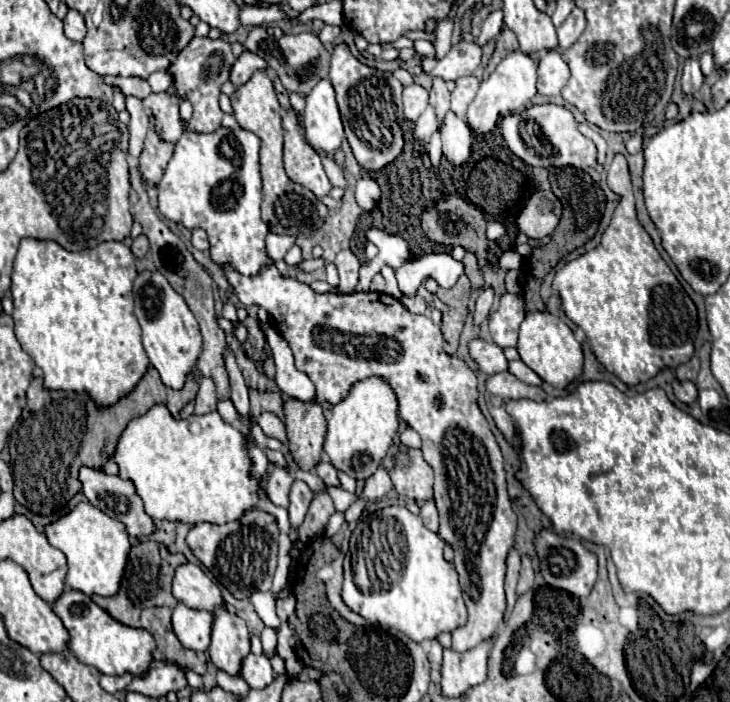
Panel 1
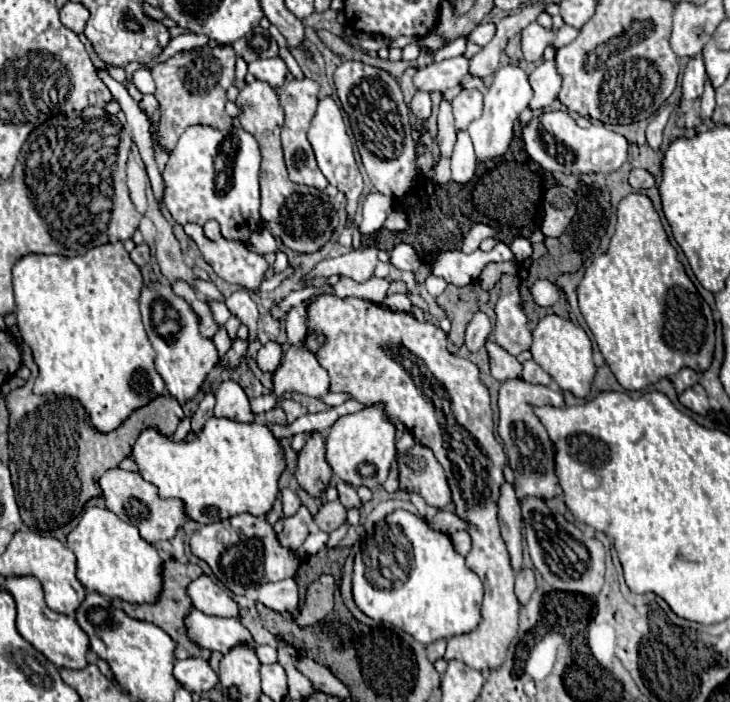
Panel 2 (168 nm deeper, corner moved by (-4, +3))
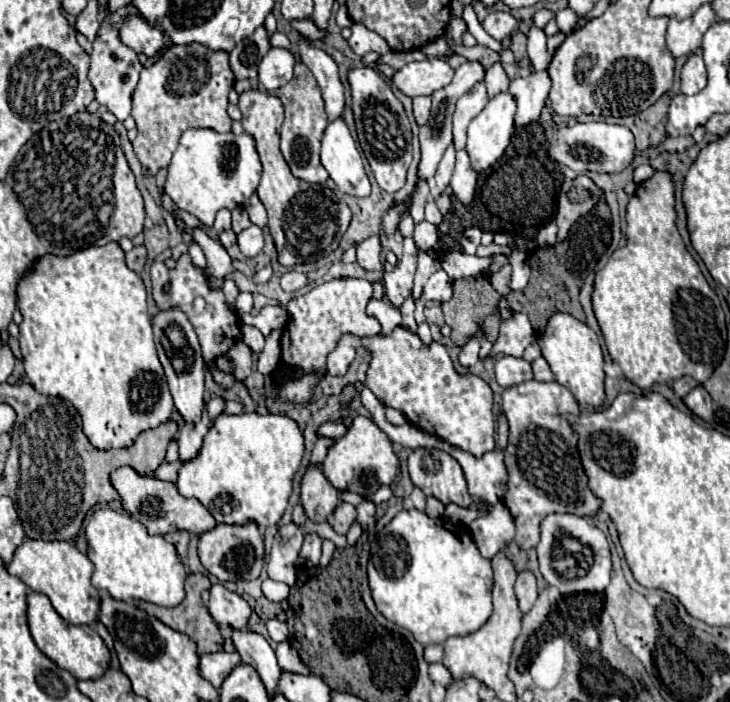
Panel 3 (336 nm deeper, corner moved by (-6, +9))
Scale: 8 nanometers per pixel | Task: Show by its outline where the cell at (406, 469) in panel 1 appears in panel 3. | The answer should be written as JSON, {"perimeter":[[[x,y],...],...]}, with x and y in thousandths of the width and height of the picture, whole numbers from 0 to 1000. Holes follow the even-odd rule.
{"perimeter":[[[567,640],[559,651],[559,671],[570,694],[608,719],[625,717],[630,722],[644,722],[649,717],[638,697],[633,665],[611,642]]]}

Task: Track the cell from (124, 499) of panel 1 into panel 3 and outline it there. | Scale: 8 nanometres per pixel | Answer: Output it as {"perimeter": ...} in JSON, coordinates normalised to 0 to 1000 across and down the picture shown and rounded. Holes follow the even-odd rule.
{"perimeter":[[[164,665],[151,677],[156,697],[164,702],[170,722],[181,731],[186,742],[203,751],[205,762],[227,762],[233,756],[258,756],[258,759],[282,759],[293,754],[299,745],[285,731],[285,725],[271,711],[255,711],[244,702],[238,688],[219,685],[214,679],[195,679],[178,665]]]}

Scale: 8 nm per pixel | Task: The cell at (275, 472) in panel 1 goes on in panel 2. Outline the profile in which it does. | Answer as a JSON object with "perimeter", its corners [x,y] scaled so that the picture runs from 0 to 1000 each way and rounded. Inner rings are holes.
{"perimeter":[[[386,697],[386,722],[389,722],[389,734],[392,736],[397,736],[397,734],[403,734],[405,728],[408,728],[408,722],[411,722],[411,708],[400,699],[400,697]]]}

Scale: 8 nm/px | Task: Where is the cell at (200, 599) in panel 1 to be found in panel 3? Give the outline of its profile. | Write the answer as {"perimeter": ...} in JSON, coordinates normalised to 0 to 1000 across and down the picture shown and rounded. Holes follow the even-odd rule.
{"perimeter":[[[290,833],[285,870],[301,896],[337,896],[345,876],[342,862],[326,848],[304,833]]]}

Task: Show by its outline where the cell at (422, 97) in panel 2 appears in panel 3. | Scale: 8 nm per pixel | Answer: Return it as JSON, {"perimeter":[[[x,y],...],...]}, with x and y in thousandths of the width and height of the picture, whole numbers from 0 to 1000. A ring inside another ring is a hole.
{"perimeter":[[[570,138],[564,144],[567,152],[567,170],[573,178],[584,178],[586,167],[589,167],[589,138]]]}

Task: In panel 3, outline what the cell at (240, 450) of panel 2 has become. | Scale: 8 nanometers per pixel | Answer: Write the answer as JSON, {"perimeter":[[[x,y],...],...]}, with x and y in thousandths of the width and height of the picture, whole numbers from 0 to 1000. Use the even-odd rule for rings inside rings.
{"perimeter":[[[332,588],[332,591],[299,591],[293,608],[282,617],[279,631],[268,654],[255,660],[244,671],[244,699],[252,708],[268,708],[299,745],[312,748],[337,748],[348,742],[356,754],[381,748],[384,736],[395,722],[395,708],[400,702],[400,685],[411,665],[416,648],[416,620],[411,605],[395,591],[353,591],[353,588]]]}

